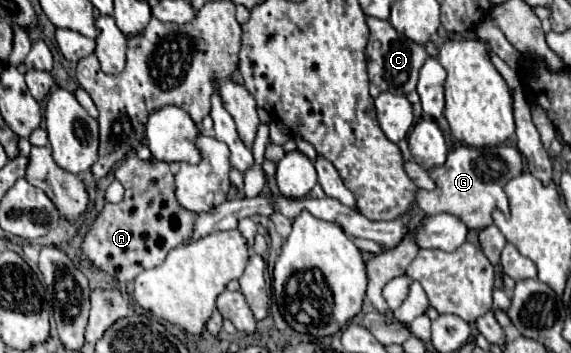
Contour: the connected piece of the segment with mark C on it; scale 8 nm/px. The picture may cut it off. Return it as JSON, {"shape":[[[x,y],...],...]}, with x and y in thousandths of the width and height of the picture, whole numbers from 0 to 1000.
{"shape":[[[658,48],[641,54],[648,76],[648,116],[641,133],[641,173],[644,173],[644,212],[648,212],[648,269],[662,275],[673,258],[694,263],[694,269],[715,269],[729,252],[732,235],[732,201],[750,167],[750,150],[739,127],[725,122],[722,110],[711,110],[694,93],[694,82],[683,71],[683,59],[669,59]]]}

